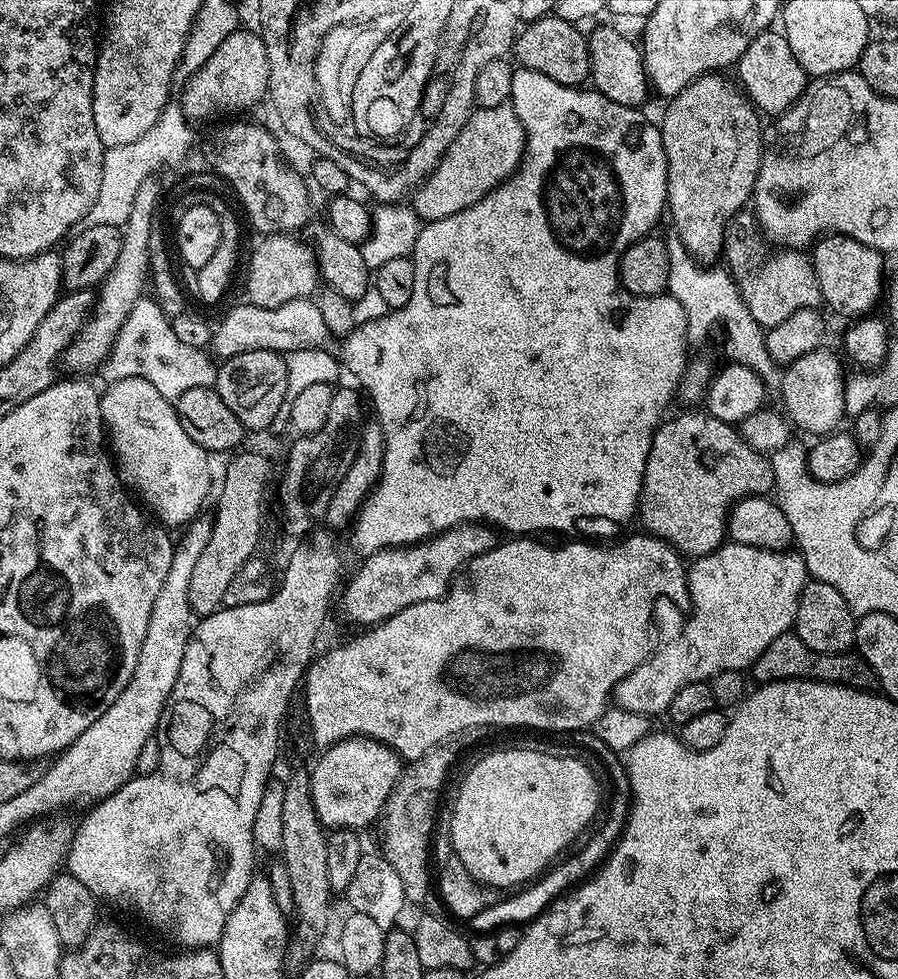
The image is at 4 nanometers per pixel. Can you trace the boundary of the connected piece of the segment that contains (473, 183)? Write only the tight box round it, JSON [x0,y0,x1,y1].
[410,103,525,222]

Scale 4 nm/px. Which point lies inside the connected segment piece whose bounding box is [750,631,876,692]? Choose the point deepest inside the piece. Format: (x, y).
(787, 658)

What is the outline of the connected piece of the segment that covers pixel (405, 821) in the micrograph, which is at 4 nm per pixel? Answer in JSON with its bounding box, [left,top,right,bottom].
[378,743,456,905]

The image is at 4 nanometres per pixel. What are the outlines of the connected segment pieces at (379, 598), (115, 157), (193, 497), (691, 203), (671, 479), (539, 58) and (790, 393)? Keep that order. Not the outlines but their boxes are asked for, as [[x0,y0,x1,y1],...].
[[339,524,498,626],[79,102,193,228],[100,378,212,526],[658,74,761,266],[638,410,774,558],[514,14,590,88],[778,346,846,438]]

